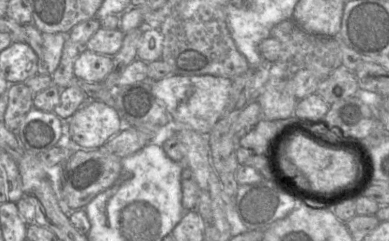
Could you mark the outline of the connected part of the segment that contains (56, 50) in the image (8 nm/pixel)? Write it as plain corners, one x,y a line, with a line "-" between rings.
33,23
24,25
24,42
28,43
38,56
38,74
52,75
59,66
68,33
50,33
39,30

